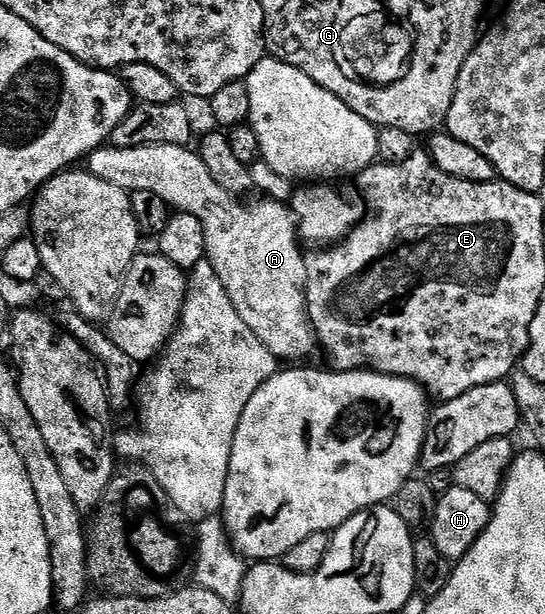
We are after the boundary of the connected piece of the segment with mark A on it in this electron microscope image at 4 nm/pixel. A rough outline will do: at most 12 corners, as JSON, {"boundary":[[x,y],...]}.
{"boundary":[[181,144],[88,171],[200,218],[236,314],[282,362],[316,352],[283,201],[243,202]]}

